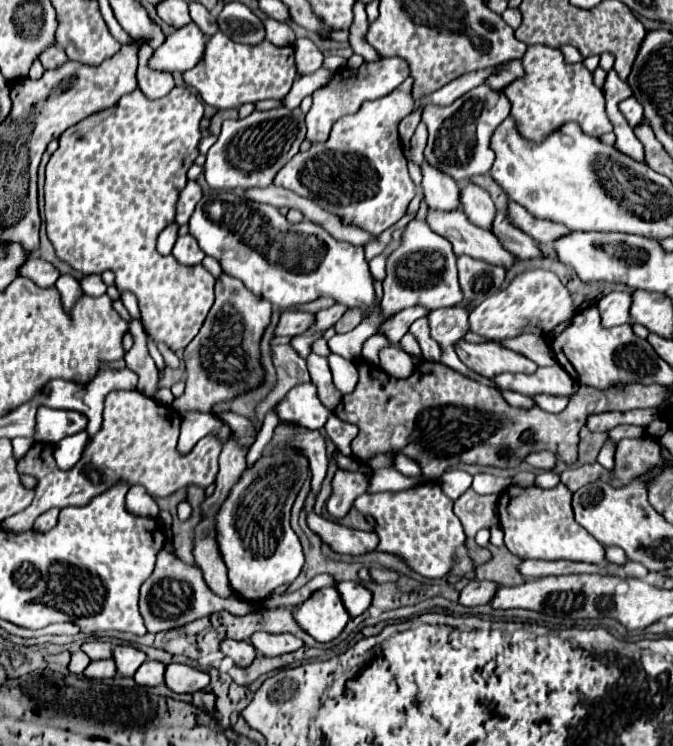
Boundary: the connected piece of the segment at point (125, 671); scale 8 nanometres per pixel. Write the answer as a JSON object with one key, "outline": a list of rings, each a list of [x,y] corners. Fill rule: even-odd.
{"outline":[[[114,646],[114,660],[116,660],[116,670],[122,676],[134,676],[134,672],[144,664],[146,654],[134,646]]]}

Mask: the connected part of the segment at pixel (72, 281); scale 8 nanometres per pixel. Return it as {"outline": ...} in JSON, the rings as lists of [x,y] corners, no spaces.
{"outline":[[[64,274],[64,276],[60,276],[58,278],[58,282],[56,282],[56,288],[60,290],[60,294],[62,294],[62,300],[64,300],[64,306],[66,306],[66,310],[70,310],[70,306],[76,302],[76,298],[82,294],[82,288],[80,288],[80,284],[76,282],[76,278],[72,278],[70,274]]]}

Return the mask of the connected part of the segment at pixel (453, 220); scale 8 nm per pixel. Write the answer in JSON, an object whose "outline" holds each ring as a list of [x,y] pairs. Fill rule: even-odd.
{"outline":[[[428,210],[426,222],[436,234],[444,236],[452,244],[456,256],[466,254],[476,260],[484,260],[492,266],[504,266],[504,270],[510,270],[518,260],[514,254],[508,254],[504,246],[500,246],[500,240],[492,232],[472,224],[462,210]]]}

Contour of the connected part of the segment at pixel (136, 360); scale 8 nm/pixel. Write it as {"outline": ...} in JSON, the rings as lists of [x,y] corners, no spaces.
{"outline":[[[136,318],[130,320],[130,334],[134,338],[134,344],[124,356],[126,366],[138,374],[138,390],[142,394],[154,396],[158,390],[158,370],[146,348],[146,332],[142,330],[142,324]]]}

